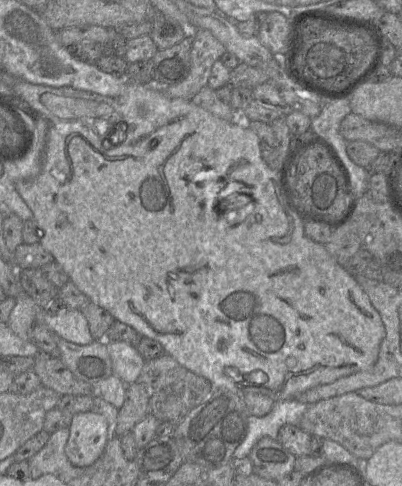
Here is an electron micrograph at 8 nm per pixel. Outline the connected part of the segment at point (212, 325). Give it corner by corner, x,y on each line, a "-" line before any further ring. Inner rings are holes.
125,80
123,92
115,99
120,105
124,128
119,130
116,127
107,140
105,133
94,129
93,121
47,117
49,129
42,170
33,178
16,182
17,192
42,230
39,244
54,257
53,261
63,268
69,280
90,302
107,310
115,321
123,322
142,336
158,341
164,353
172,356
188,371
206,378
212,384
212,389
225,388
237,394
260,393
275,402
293,400
308,389
371,370
377,362
380,345
386,335
380,314
355,277
330,255
325,245
305,235
305,223
285,203
277,172
263,160
259,139
246,123
242,123
241,115
237,114
237,122
227,122
192,101
169,98
155,87

